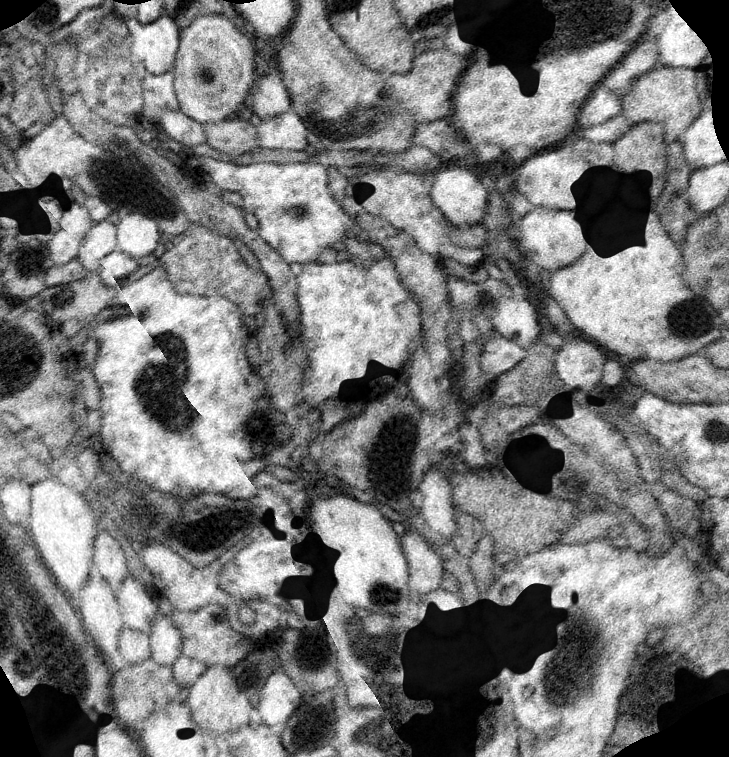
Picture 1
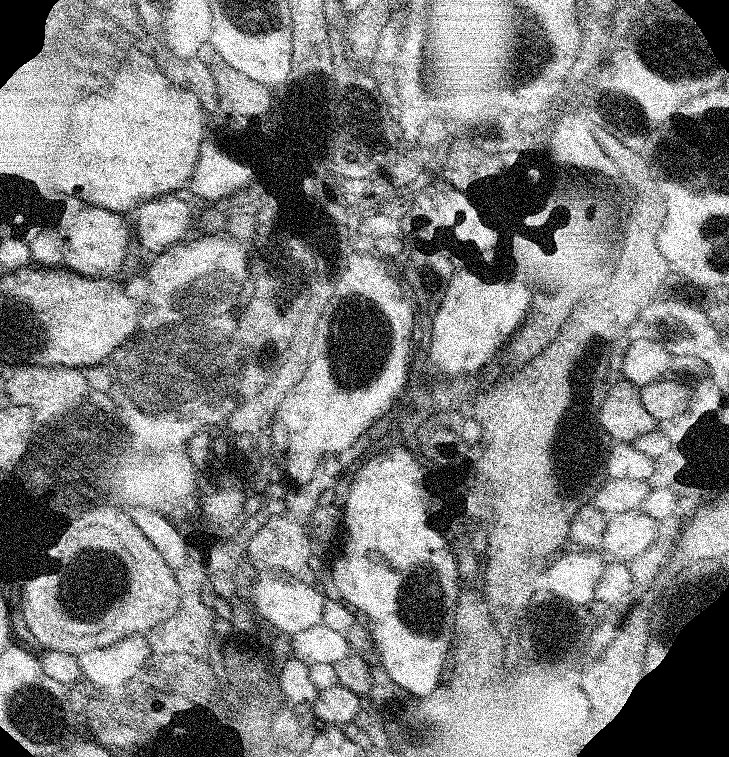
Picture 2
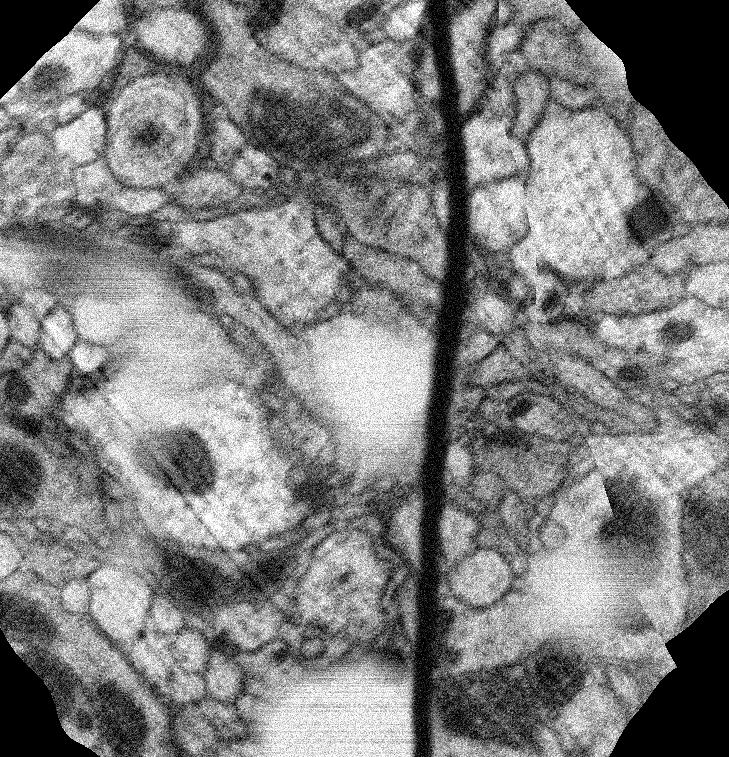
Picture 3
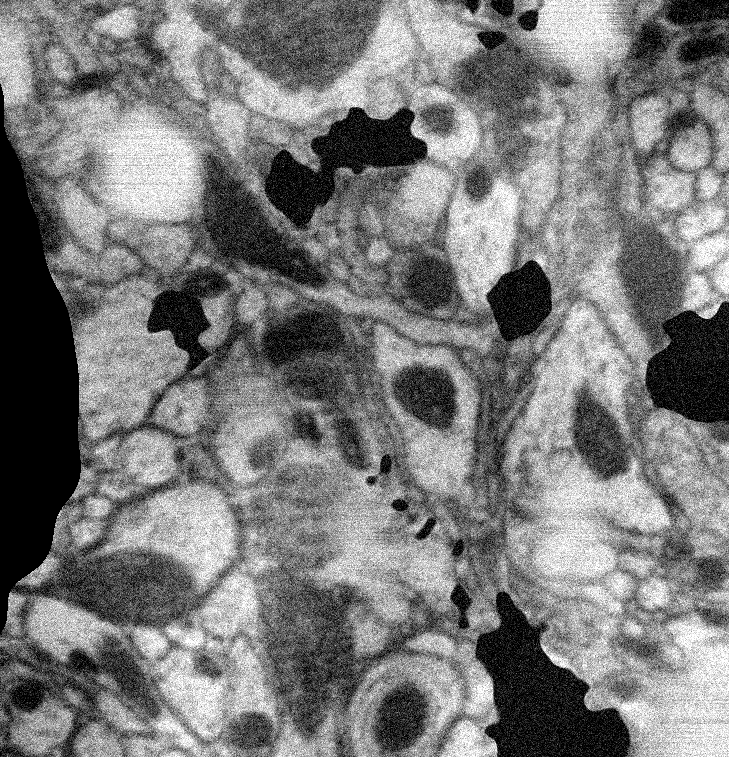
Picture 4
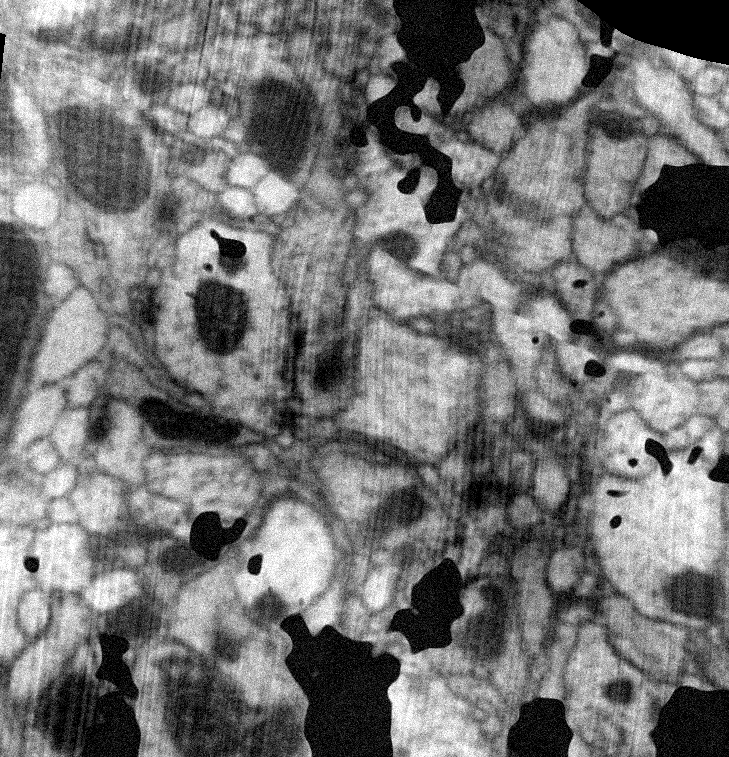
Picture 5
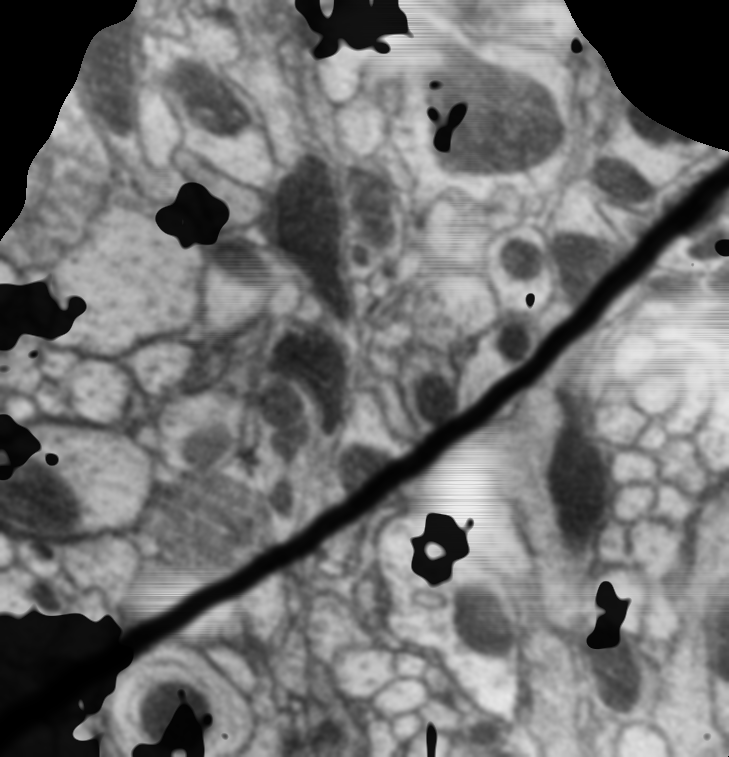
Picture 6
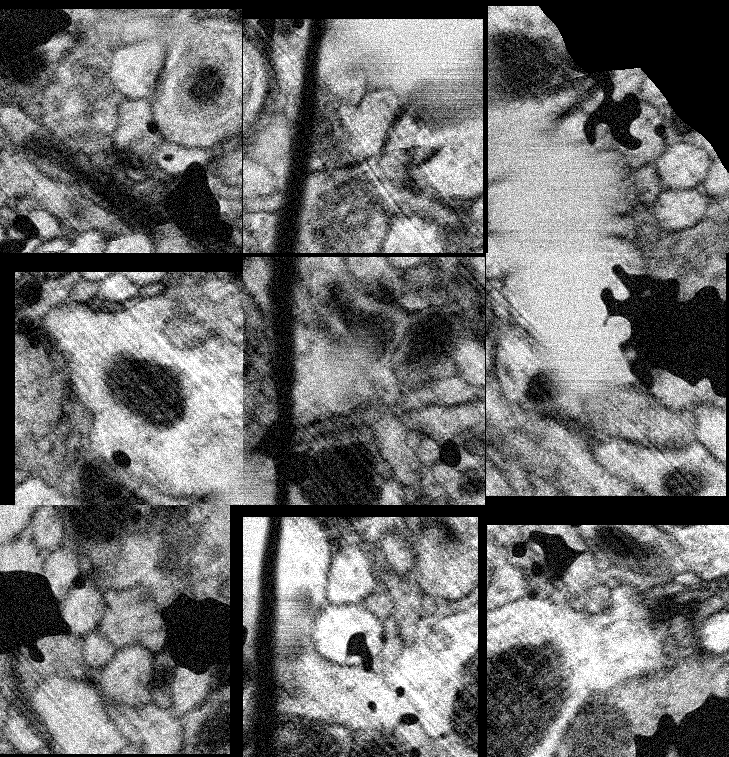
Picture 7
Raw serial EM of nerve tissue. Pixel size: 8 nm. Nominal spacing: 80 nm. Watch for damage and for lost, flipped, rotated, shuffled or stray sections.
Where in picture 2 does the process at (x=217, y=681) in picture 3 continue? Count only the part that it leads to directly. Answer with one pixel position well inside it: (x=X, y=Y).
(x=626, y=462)

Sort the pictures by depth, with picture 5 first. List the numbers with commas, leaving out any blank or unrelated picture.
5, 1, 3, 7, 4, 6, 2

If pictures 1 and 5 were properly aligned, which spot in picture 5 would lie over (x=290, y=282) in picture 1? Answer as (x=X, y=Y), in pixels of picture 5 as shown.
(x=359, y=322)

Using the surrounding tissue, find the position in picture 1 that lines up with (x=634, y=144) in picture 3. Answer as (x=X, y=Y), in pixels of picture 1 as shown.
(x=680, y=256)

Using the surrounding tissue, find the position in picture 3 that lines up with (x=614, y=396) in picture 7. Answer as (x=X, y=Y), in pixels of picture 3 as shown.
(x=608, y=285)

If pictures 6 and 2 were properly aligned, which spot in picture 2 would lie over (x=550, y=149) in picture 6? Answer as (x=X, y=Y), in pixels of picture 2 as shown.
(x=541, y=72)

